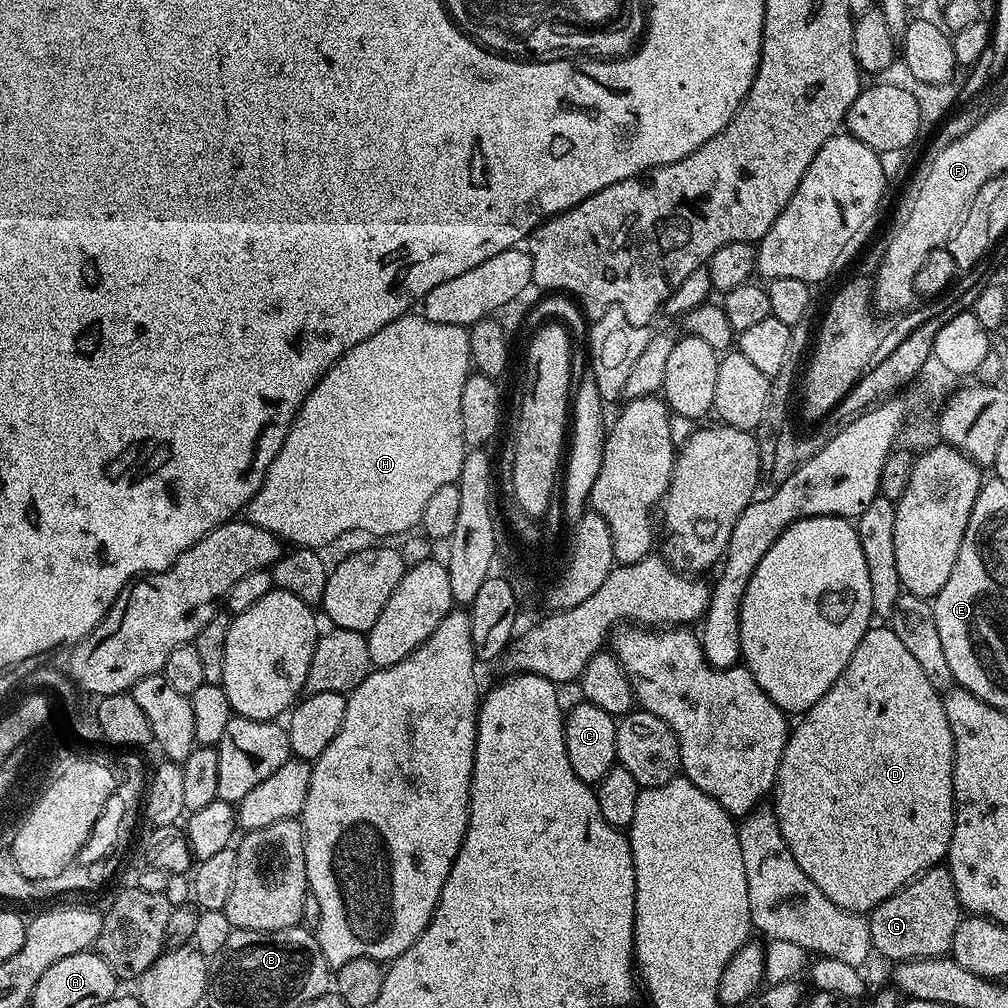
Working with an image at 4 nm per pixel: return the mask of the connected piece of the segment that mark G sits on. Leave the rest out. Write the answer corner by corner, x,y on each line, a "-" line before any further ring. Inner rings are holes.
937,866
920,873
899,892
872,909
868,929
872,946
891,962
923,960
929,956
948,956
954,942
954,930
962,919
960,899
956,897
954,878
947,867

